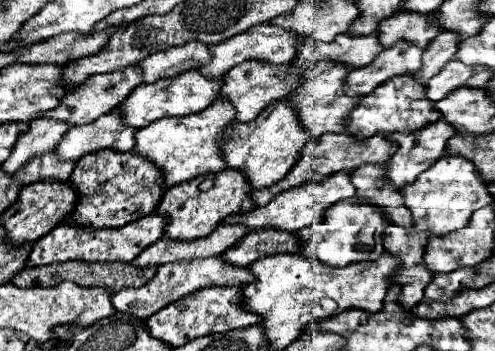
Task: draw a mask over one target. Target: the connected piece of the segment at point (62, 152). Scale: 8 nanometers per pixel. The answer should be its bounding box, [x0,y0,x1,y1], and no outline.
[55,109,135,161]

